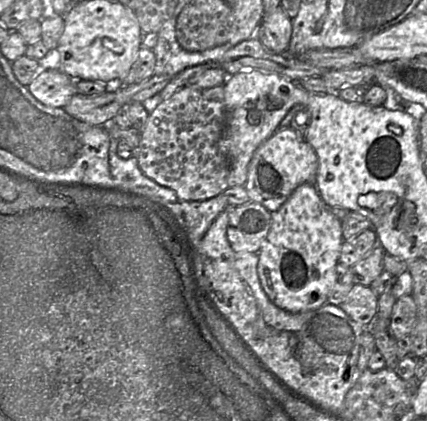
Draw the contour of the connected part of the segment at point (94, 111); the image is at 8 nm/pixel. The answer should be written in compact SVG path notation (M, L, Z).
M123 83L107 84L107 90L102 95L86 96L75 93L70 101L63 107L63 109L72 117L79 121L85 122L93 126L102 126L109 122L117 112L123 107L114 99L114 94L108 90L122 86Z

